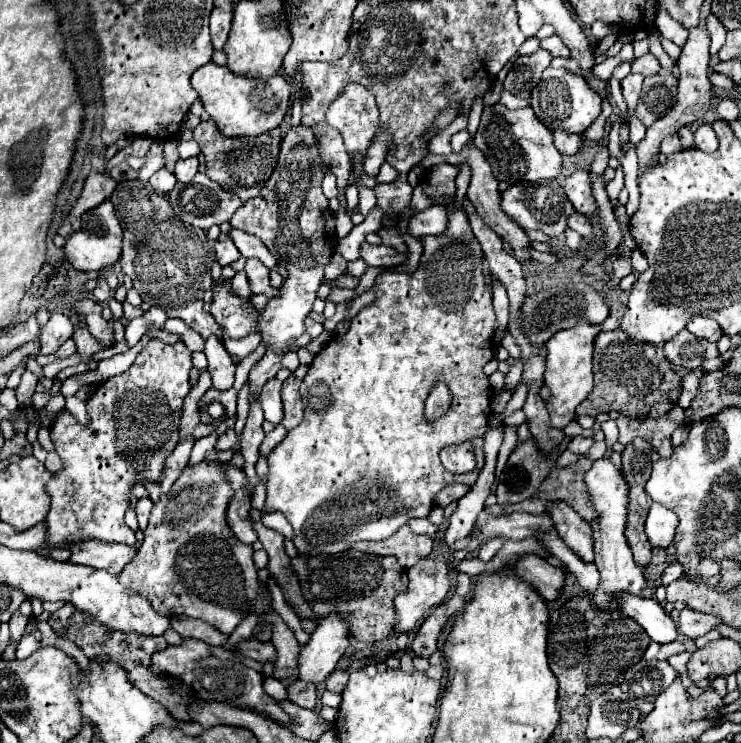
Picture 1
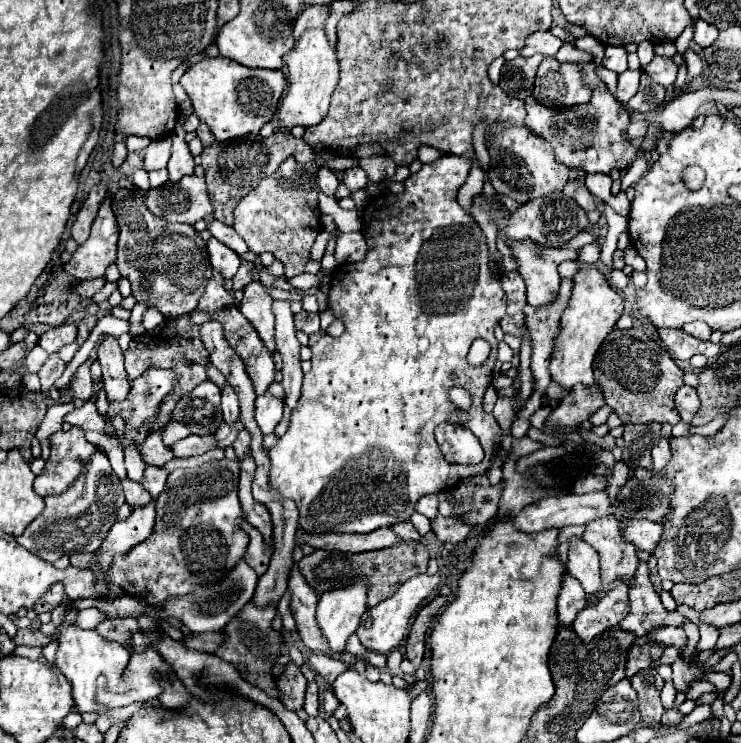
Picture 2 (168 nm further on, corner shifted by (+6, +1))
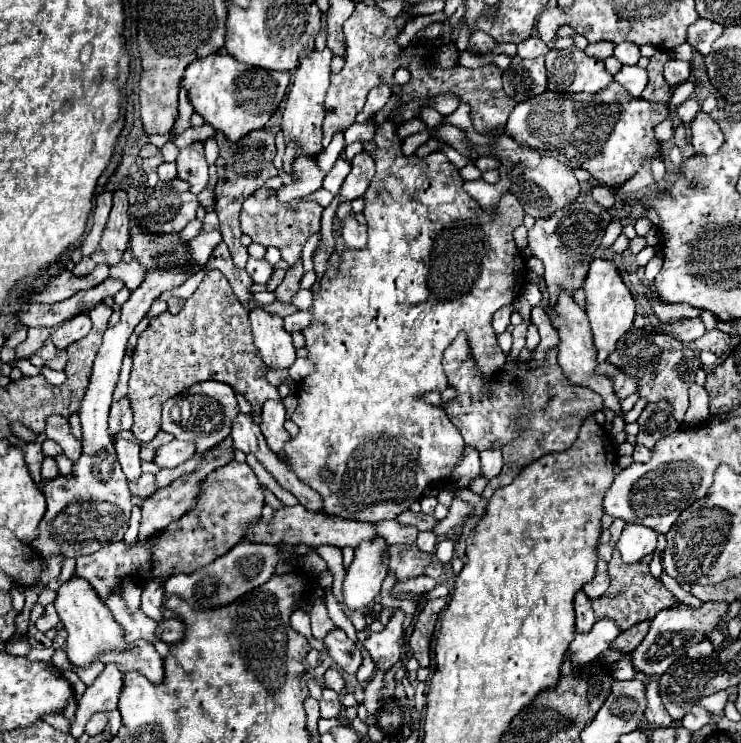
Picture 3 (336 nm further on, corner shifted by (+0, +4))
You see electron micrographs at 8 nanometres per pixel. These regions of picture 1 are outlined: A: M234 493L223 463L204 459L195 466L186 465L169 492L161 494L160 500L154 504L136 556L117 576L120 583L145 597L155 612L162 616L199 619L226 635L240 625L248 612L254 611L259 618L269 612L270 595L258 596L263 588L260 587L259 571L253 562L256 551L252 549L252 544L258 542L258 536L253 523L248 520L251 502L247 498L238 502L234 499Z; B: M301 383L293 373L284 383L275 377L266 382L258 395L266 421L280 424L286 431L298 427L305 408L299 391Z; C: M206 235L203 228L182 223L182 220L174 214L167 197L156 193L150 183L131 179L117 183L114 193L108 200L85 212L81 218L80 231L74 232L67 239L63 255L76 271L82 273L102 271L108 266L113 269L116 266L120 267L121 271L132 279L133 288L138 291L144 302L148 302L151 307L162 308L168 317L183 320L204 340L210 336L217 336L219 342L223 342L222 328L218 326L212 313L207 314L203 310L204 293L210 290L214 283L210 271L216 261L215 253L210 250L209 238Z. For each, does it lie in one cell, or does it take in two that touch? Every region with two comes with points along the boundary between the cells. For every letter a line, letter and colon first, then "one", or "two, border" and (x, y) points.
A: two, border (233, 497), (226, 507), (226, 523), (238, 539), (251, 545)
B: two, border (282, 382), (280, 388), (282, 419), (280, 423)
C: two, border (109, 199), (122, 231), (122, 247), (118, 258), (118, 265)

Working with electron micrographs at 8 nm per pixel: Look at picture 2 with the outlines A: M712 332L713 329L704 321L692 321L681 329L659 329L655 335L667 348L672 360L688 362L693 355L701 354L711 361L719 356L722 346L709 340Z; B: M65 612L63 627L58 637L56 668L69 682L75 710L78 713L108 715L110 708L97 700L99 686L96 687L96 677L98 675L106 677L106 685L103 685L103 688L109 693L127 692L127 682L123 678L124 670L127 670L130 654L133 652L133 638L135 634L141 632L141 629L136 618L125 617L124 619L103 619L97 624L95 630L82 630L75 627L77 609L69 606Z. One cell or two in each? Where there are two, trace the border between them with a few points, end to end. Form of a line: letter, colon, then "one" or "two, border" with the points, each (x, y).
A: two, border (681, 328), (698, 338), (708, 340)
B: two, border (95, 629), (101, 637), (117, 642), (130, 652)

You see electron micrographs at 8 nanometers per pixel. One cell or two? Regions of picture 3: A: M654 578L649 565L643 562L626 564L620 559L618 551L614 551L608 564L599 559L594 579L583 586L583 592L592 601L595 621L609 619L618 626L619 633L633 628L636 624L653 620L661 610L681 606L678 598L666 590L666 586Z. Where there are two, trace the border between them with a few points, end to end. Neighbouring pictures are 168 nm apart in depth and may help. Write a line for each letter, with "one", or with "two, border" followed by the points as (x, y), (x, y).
A: two, border (607, 564), (606, 571), (609, 577), (609, 585), (600, 597), (592, 601)

